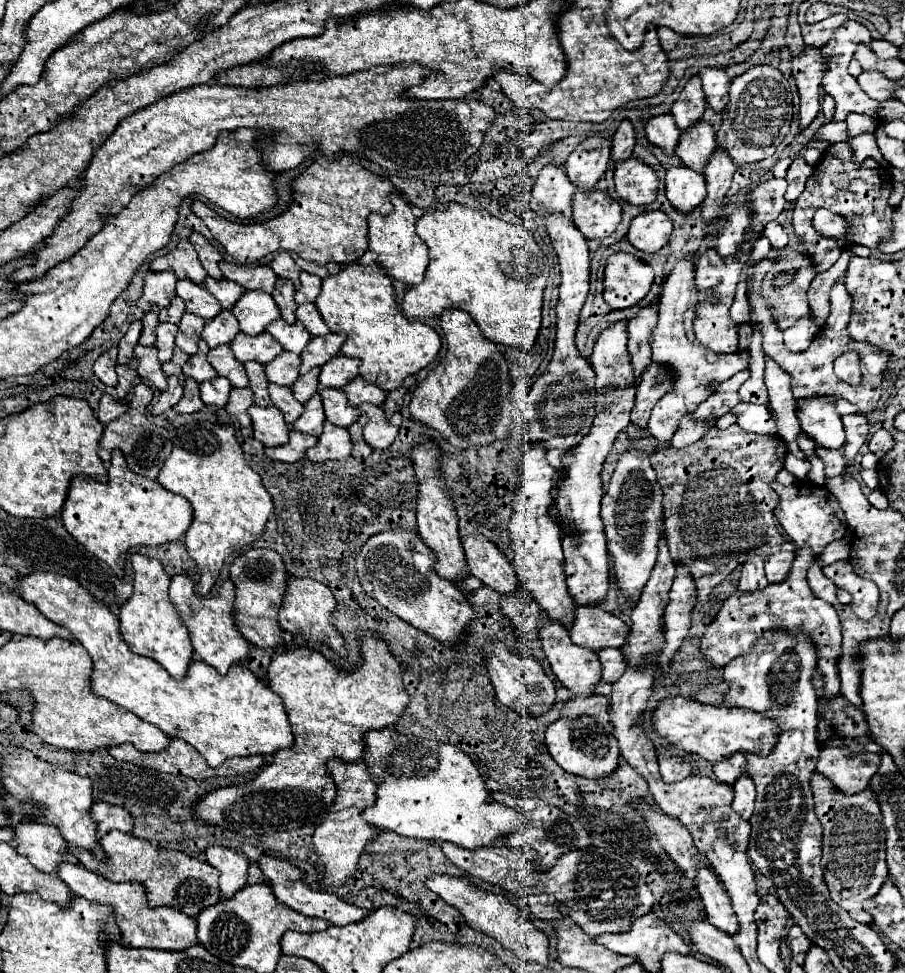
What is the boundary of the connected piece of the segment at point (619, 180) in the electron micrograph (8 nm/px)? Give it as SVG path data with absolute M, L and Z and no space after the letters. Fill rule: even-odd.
M626 159L614 171L616 193L632 205L650 205L658 193L658 175L640 159Z

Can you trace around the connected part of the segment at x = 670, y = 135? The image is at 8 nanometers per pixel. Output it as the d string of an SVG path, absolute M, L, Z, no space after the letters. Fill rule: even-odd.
M670 115L652 117L646 125L646 137L654 147L660 147L664 151L664 155L670 155L670 157L676 155L680 129L676 127L676 123Z

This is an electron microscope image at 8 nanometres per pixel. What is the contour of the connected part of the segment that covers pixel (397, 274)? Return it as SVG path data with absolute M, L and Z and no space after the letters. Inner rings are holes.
M392 195L390 201L394 205L390 215L368 217L368 247L378 255L378 265L388 277L402 281L404 285L418 285L424 279L428 265L428 247L424 247L424 241L416 235L416 217L412 215L412 207L400 195Z

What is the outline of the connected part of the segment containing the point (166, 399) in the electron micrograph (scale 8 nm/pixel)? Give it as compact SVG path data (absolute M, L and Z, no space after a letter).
M168 375L168 389L164 393L160 393L158 403L152 405L152 415L160 415L168 409L172 409L182 397L182 385L178 383L178 379L174 375Z

